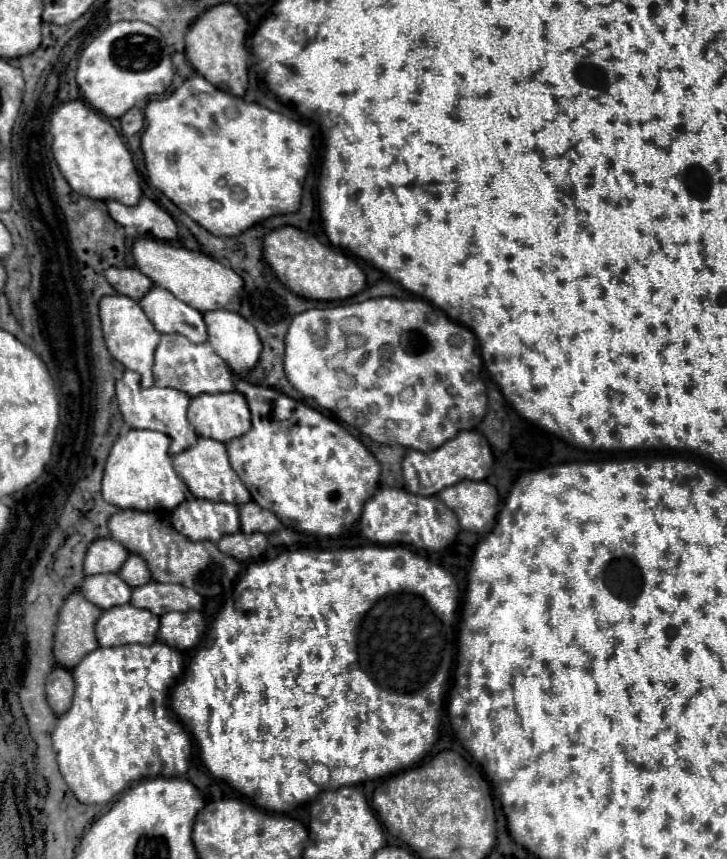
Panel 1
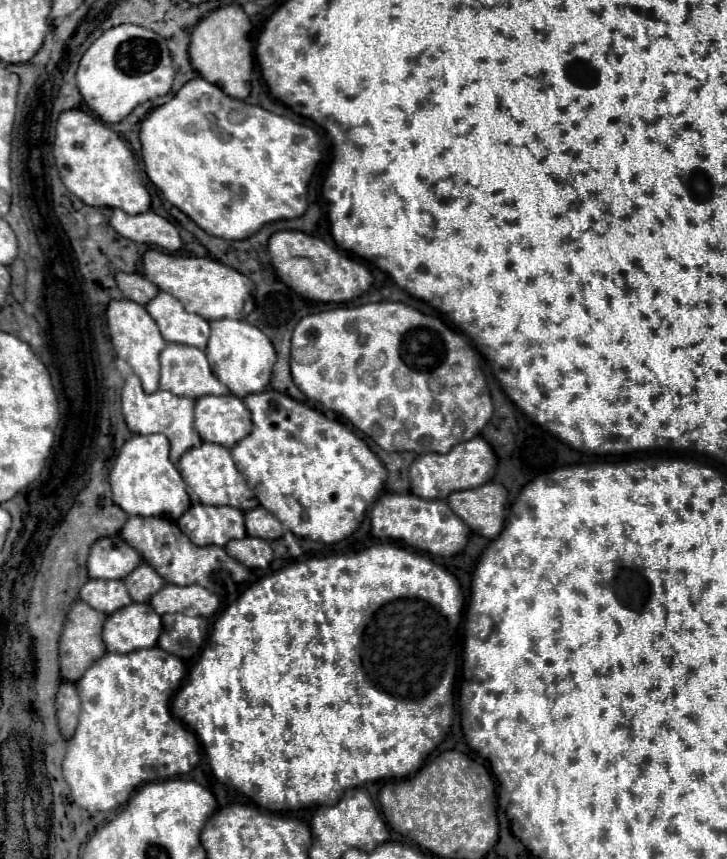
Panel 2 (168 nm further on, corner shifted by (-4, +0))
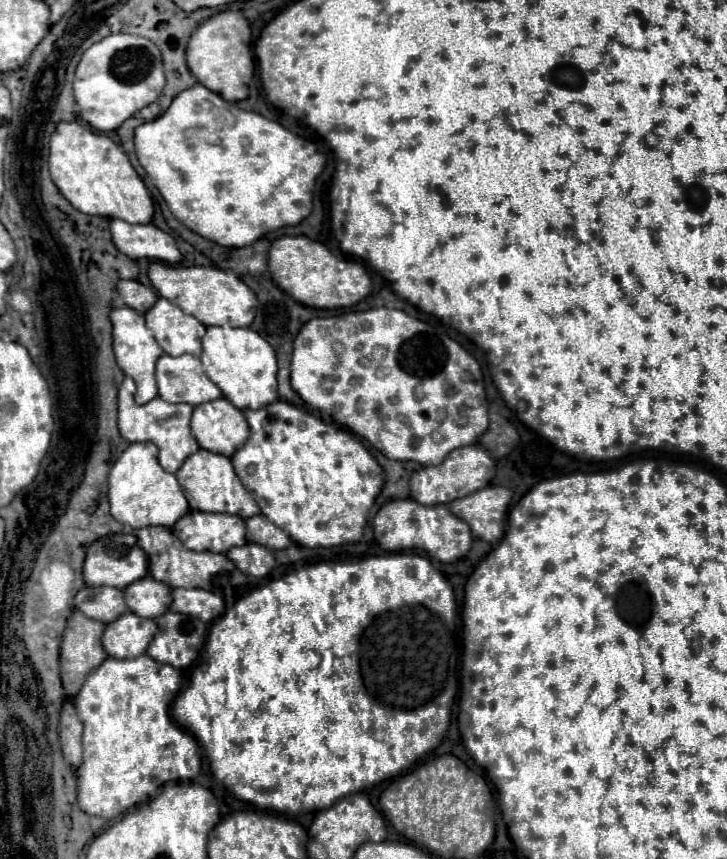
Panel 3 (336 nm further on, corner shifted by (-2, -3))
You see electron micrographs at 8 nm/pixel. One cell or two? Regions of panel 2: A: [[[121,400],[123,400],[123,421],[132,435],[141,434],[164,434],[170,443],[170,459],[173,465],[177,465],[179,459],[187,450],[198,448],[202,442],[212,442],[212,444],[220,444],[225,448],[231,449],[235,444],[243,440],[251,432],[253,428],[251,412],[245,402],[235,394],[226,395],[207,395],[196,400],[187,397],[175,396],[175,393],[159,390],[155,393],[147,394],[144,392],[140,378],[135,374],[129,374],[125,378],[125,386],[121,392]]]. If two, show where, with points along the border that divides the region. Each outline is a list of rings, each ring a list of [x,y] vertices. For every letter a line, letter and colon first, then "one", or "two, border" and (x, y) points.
A: two, border (196, 401), (193, 409), (193, 427), (202, 441)

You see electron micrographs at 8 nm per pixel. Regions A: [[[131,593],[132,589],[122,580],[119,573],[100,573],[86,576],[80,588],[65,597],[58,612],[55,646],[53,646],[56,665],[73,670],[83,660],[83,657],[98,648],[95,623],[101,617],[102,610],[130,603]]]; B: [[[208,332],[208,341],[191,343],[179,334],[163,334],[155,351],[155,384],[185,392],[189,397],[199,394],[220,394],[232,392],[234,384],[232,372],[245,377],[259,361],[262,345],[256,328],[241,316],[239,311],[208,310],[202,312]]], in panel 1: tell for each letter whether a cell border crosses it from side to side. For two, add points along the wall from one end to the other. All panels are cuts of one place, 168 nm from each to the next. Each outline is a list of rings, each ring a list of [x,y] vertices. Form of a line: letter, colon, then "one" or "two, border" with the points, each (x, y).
A: two, border (79, 588), (90, 601), (102, 609)
B: two, border (208, 340), (210, 346), (232, 371)

